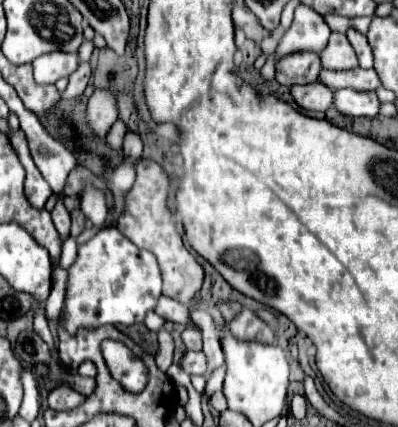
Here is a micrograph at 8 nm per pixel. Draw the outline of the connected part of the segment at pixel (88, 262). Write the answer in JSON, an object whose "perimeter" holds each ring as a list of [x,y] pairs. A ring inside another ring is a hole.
{"perimeter":[[[118,228],[98,230],[88,242],[78,246],[78,258],[68,268],[64,328],[76,334],[78,328],[98,328],[104,324],[136,324],[148,310],[154,310],[162,294],[162,278],[156,258],[136,248]]]}

